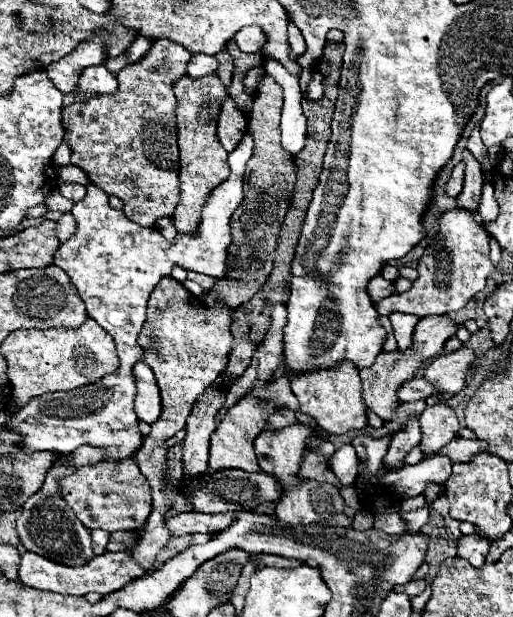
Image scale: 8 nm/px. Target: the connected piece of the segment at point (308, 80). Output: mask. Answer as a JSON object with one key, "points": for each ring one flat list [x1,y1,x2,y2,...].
{"points":[[301,73,299,77,299,85,303,91,303,97,307,99,319,99,323,95,323,83,321,83,321,75,319,73]]}

